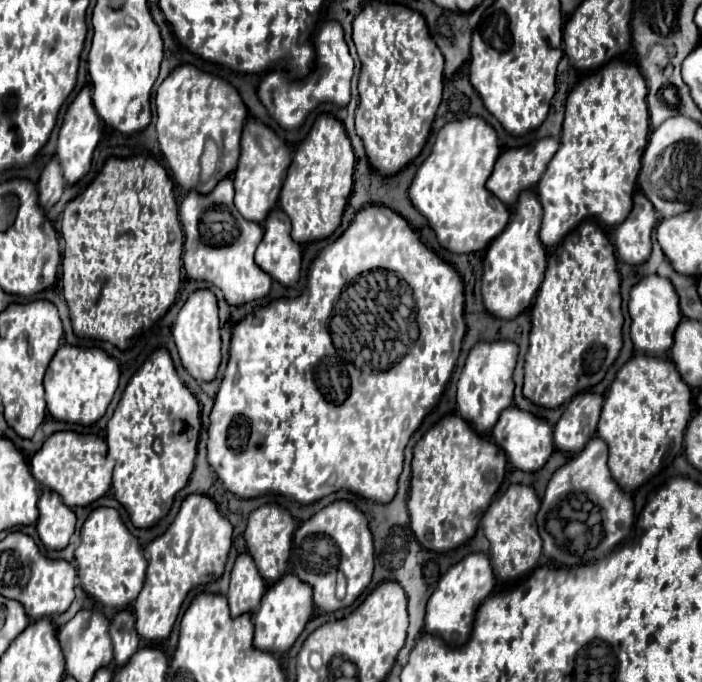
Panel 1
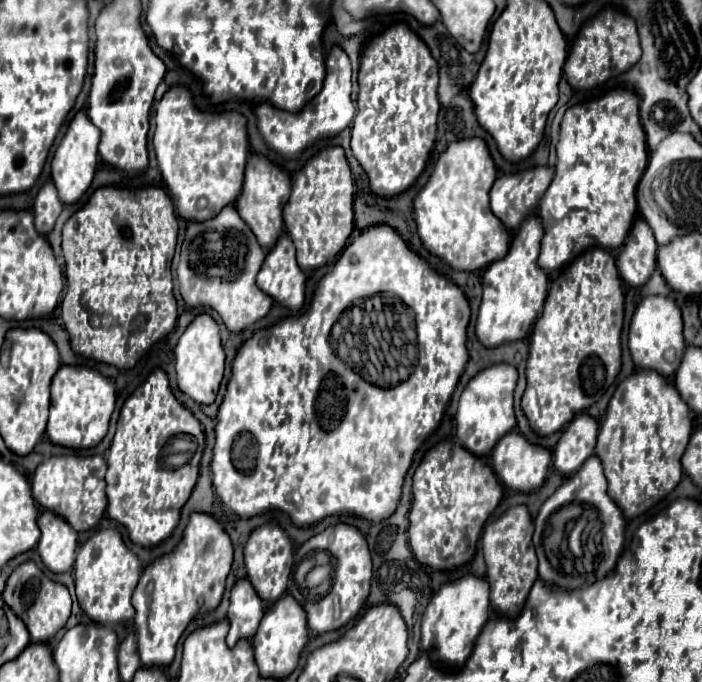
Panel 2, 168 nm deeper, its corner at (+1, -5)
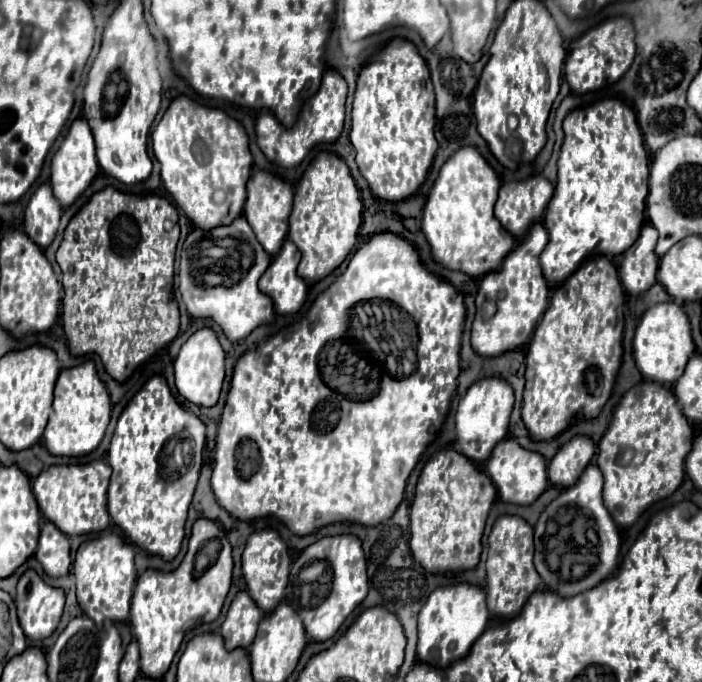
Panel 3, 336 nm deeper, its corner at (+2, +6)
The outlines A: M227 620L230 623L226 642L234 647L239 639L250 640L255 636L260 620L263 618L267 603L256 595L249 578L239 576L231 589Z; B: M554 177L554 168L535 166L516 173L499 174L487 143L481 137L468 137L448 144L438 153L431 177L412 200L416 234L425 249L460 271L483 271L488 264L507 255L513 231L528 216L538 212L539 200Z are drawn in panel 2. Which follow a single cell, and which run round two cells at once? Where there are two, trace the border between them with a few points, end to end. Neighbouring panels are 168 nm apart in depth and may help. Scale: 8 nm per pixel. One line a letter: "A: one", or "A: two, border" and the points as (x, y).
A: one
B: two, border (499, 175), (491, 183), (487, 201), (492, 213), (512, 231)

